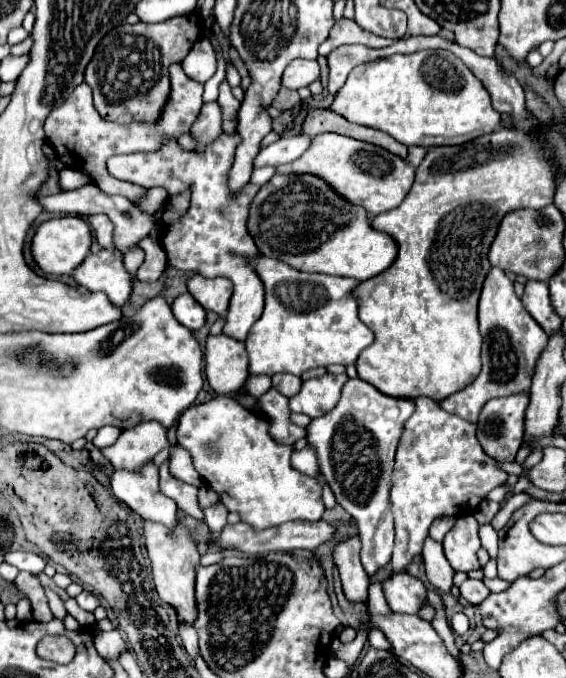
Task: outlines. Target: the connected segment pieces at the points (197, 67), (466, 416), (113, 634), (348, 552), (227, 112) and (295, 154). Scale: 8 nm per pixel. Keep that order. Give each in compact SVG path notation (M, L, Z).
M201 38L193 44L189 54L181 62L181 66L183 66L185 74L189 74L189 78L205 84L217 70L215 60L217 60L217 56L215 56L215 50L209 39Z
M491 268L489 276L485 278L479 300L479 332L483 336L483 368L479 376L473 380L473 384L439 402L443 410L467 422L477 422L481 406L485 406L485 402L491 398L529 392L531 378L535 374L535 364L541 356L541 350L545 350L547 346L545 332L527 314L521 300L513 292L513 282L505 276L501 268Z
M111 630L111 632L101 632L95 636L95 648L99 652L99 656L107 662L111 660L119 660L123 652L127 652L127 644L121 638L119 630Z
M353 536L353 538L337 544L335 554L333 554L339 574L341 574L343 592L349 602L365 602L367 600L369 578L359 562L359 550L361 550L361 542L357 536Z
M221 82L219 86L219 106L221 106L221 114L223 114L223 132L225 134L233 134L235 132L235 124L237 124L237 110L239 110L239 100L231 94L231 86L225 82Z
M291 136L291 138L279 138L277 142L269 144L267 148L261 148L257 154L253 168L263 168L263 166L281 166L287 162L293 162L299 158L307 148L309 148L311 138L307 136Z

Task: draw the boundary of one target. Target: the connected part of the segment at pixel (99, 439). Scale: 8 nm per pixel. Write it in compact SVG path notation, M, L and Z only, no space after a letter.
M104 426L99 429L92 443L99 449L112 445L121 431L115 426Z

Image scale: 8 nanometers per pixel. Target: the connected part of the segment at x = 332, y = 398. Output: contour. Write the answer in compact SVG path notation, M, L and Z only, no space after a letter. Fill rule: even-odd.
M325 374L321 378L311 378L303 382L301 392L295 398L291 398L291 410L307 416L327 414L337 404L341 386L345 384L345 380L347 380L347 374L341 374L341 376ZM327 380L329 380L329 388L327 388Z

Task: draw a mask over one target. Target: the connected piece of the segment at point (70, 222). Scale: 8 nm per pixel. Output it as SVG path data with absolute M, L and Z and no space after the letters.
M61 216L61 218L43 222L31 240L31 254L35 264L45 274L51 274L51 276L69 274L75 266L83 262L83 258L89 254L89 248L91 248L91 228L85 220L75 216Z

